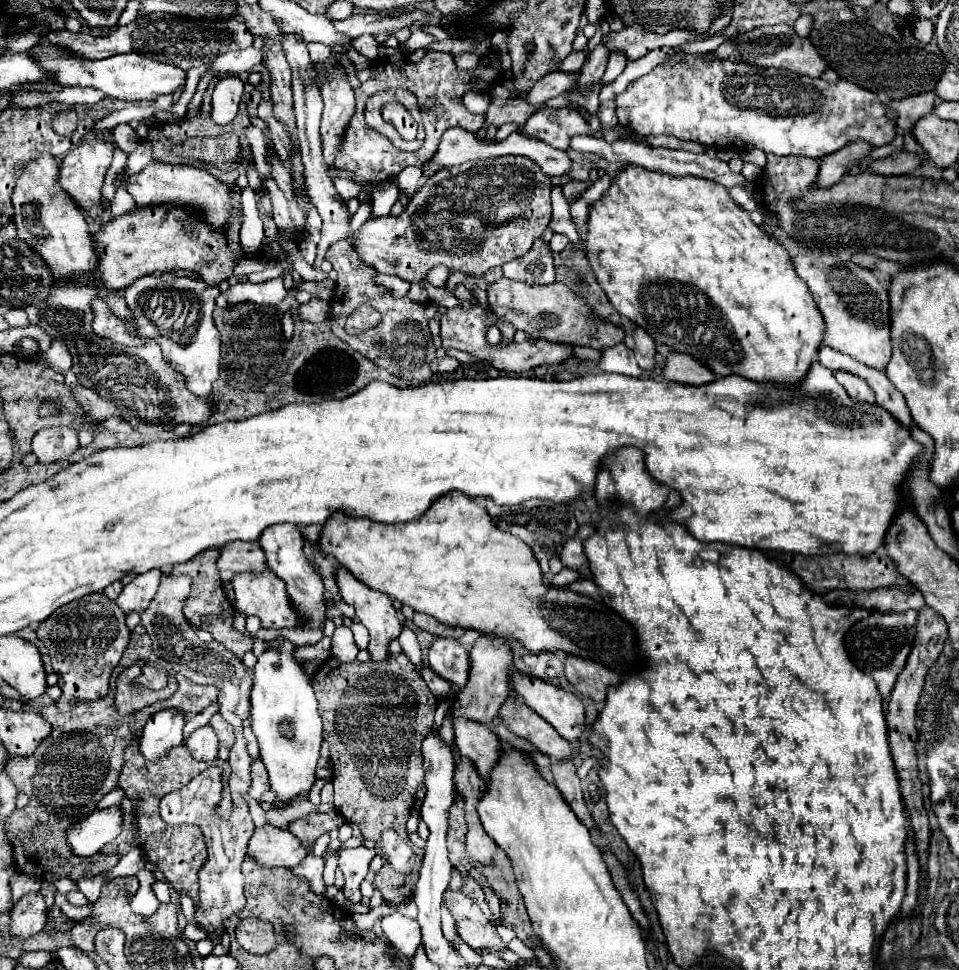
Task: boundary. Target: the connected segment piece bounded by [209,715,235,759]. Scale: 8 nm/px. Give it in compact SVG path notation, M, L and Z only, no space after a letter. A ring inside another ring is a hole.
M213 715L209 725L215 729L215 733L219 737L219 759L227 759L229 749L233 747L233 741L235 741L233 727L229 723L225 723L225 719L221 719L221 715Z

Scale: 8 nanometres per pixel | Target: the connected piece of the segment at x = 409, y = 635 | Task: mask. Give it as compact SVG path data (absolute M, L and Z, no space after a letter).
M403 625L401 627L401 635L399 635L399 643L401 643L401 649L409 655L409 659L413 661L413 665L419 669L421 667L421 647L417 643L417 635L411 627Z

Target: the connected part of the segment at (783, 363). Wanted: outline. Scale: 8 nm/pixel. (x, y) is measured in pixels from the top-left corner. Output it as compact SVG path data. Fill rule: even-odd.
M635 165L623 169L619 175L613 177L611 187L589 211L589 231L587 231L585 251L597 275L599 285L607 293L611 305L621 315L629 317L639 327L645 327L655 341L669 345L677 353L693 355L693 359L703 363L715 377L739 375L751 381L775 383L781 387L789 387L789 385L795 387L809 373L811 363L817 361L817 347L821 347L823 343L821 335L825 331L825 321L821 319L821 311L817 311L817 305L809 295L809 287L805 287L805 283L801 283L801 277L793 271L791 257L785 251L785 247L777 243L777 239L769 237L761 227L757 227L749 219L749 213L729 197L729 191L713 181L699 179L699 177L673 177L673 175L643 169L643 167L635 167Z

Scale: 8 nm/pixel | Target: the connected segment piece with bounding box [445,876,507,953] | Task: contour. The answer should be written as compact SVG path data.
M465 876L460 891L462 893L457 893L451 887L445 891L445 907L455 917L459 937L475 951L499 953L507 949L490 921L493 916L480 885L471 877Z

